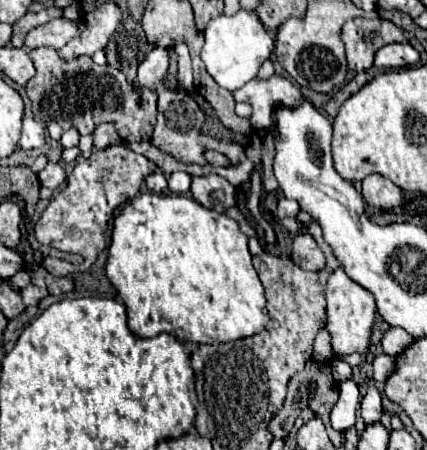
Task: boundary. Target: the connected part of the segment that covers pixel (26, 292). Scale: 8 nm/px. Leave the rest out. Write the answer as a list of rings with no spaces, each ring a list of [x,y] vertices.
[[[30,284],[30,286],[26,286],[20,294],[22,294],[22,300],[24,300],[26,306],[34,306],[34,304],[38,304],[44,296],[48,296],[48,290]]]

